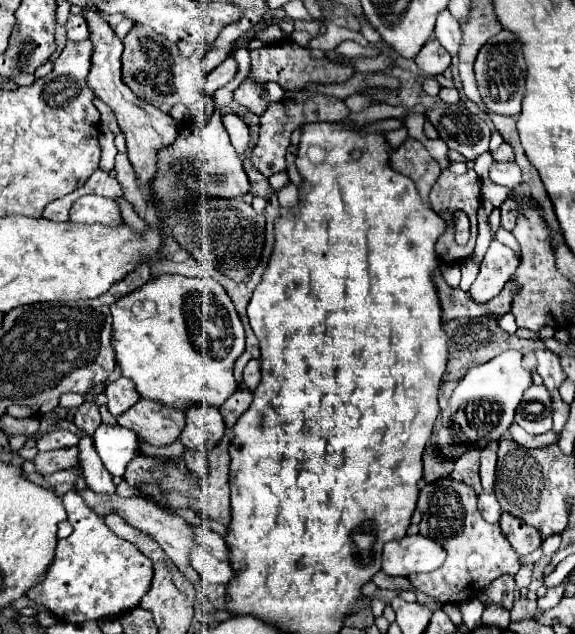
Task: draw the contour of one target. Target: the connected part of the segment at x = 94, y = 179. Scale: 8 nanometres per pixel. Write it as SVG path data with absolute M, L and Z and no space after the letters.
M97 168L91 174L91 178L79 190L93 190L93 194L101 194L101 196L107 196L107 198L113 198L113 200L123 196L119 182L109 172L105 172L101 168Z

